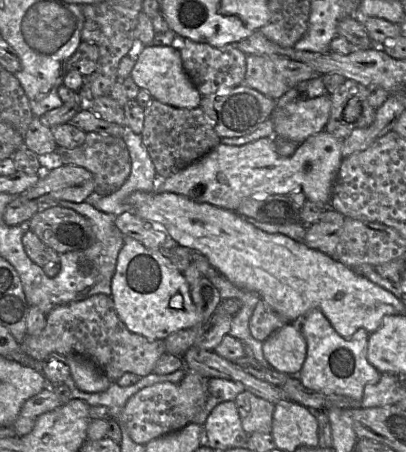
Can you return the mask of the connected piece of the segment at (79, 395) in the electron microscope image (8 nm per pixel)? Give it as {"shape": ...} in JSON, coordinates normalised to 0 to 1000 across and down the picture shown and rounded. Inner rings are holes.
{"shape":[[[443,816],[414,830],[387,830],[379,823],[347,834],[335,850],[298,856],[273,847],[261,865],[246,869],[212,869],[200,865],[182,847],[175,830],[153,847],[163,852],[180,883],[200,883],[219,898],[259,898],[268,905],[273,927],[286,929],[296,940],[296,918],[313,887],[342,863],[397,845],[438,847],[458,827],[458,816]]]}

